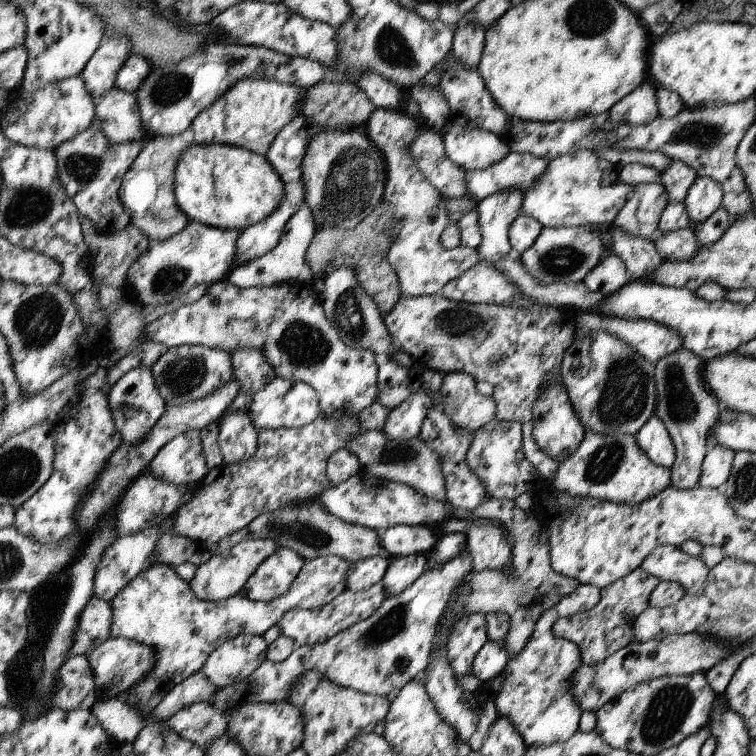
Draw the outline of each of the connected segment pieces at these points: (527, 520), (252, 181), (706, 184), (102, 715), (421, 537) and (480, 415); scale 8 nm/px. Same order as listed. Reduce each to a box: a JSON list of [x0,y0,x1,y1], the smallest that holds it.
[[450,497,579,659],[175,144,285,232],[684,177,723,223],[91,697,143,744],[380,525,438,558],[438,372,497,430]]

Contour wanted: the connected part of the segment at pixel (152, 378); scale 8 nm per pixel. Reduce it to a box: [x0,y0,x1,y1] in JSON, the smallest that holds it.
[109,367,165,445]

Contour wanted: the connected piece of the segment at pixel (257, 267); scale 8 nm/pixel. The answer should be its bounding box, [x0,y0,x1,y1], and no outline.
[227,202,318,289]

